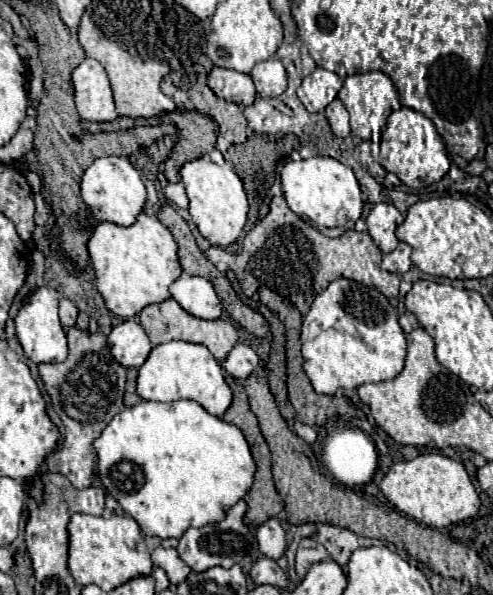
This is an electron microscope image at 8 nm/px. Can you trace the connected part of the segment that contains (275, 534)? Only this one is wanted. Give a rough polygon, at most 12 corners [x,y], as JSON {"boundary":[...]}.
{"boundary":[[275,518],[257,528],[259,552],[273,560],[285,554],[285,532]]}

